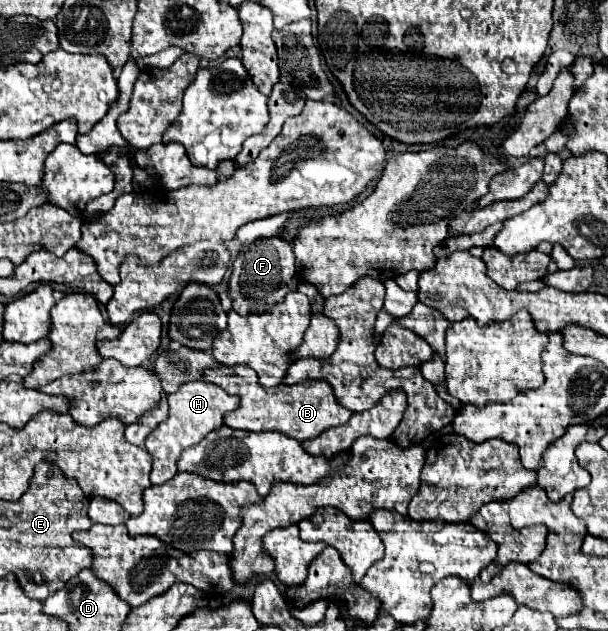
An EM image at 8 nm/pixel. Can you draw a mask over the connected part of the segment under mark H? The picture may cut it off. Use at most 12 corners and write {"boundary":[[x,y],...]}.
{"boundary":[[194,380],[170,394],[168,420],[144,442],[152,484],[178,454],[222,426],[238,396]]}

